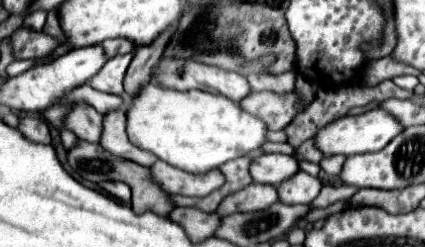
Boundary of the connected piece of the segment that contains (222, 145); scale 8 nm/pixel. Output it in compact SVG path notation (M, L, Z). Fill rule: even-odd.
M146 84L128 108L128 138L134 146L192 174L210 172L222 164L260 150L268 140L264 120L244 112L236 102L202 90L178 92Z

